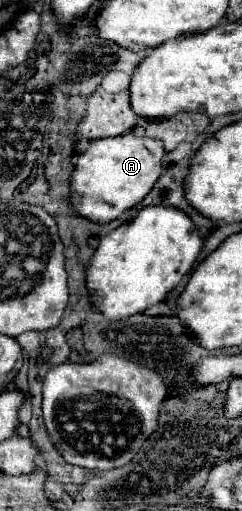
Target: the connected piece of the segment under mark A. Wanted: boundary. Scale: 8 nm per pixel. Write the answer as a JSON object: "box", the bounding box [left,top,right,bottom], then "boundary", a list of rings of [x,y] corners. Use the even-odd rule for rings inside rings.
{"box":[70,132,164,224],"boundary":[[[132,132],[90,142],[88,150],[78,156],[70,174],[70,196],[78,216],[106,224],[118,218],[128,208],[140,204],[162,174],[164,148],[158,140],[142,138]]]}

